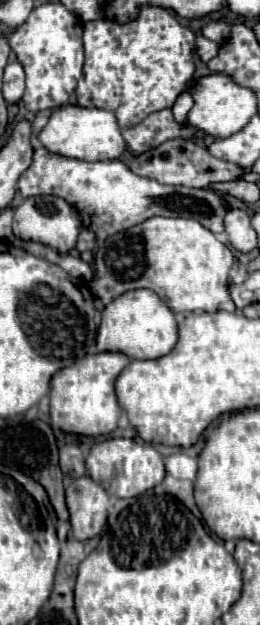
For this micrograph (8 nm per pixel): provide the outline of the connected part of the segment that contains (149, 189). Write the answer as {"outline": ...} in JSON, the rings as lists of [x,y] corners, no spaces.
{"outline":[[[37,148],[33,156],[33,164],[19,178],[19,192],[29,196],[53,194],[65,198],[71,206],[81,214],[83,226],[91,228],[97,234],[97,240],[105,240],[121,230],[127,230],[135,224],[141,224],[153,216],[179,216],[193,218],[201,222],[207,230],[221,234],[225,232],[225,214],[229,212],[229,204],[221,194],[211,188],[185,188],[185,186],[165,186],[151,178],[141,178],[133,174],[119,160],[105,162],[83,162],[77,158],[65,158]]]}

